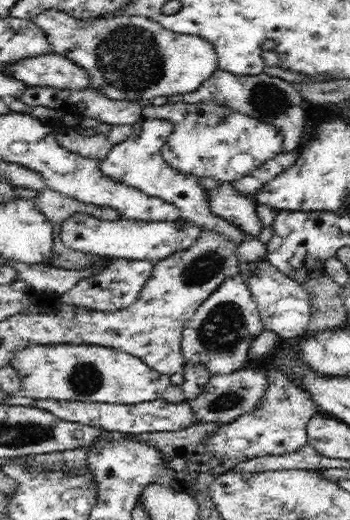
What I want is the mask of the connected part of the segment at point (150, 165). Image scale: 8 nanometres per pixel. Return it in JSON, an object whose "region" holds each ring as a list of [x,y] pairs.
{"region":[[[149,113],[135,122],[130,140],[112,146],[111,151],[102,160],[100,169],[103,174],[142,190],[145,194],[158,196],[180,210],[180,216],[190,223],[202,228],[213,227],[217,223],[212,211],[210,191],[201,184],[201,176],[181,172],[172,166],[162,156],[162,147],[168,142],[171,134],[169,122],[153,118]]]}

